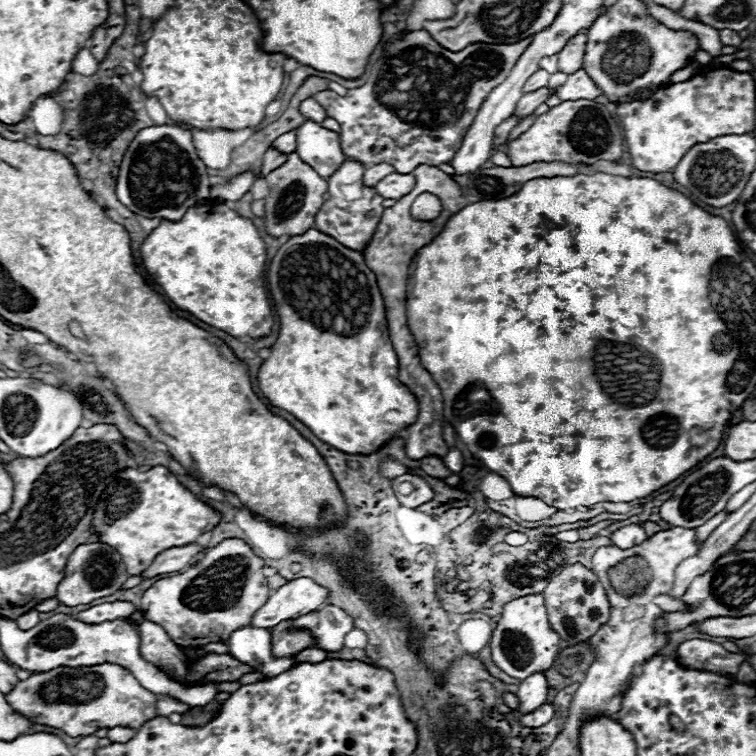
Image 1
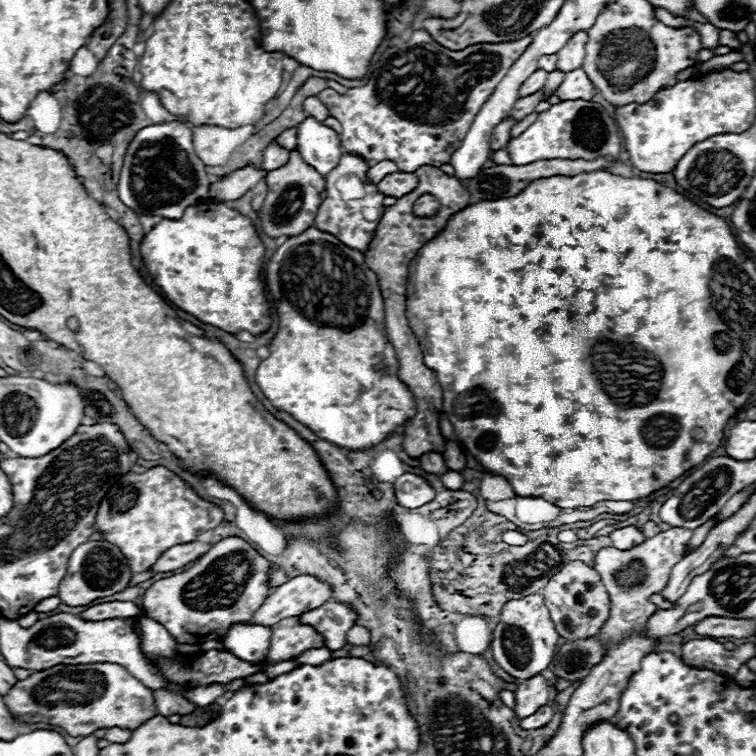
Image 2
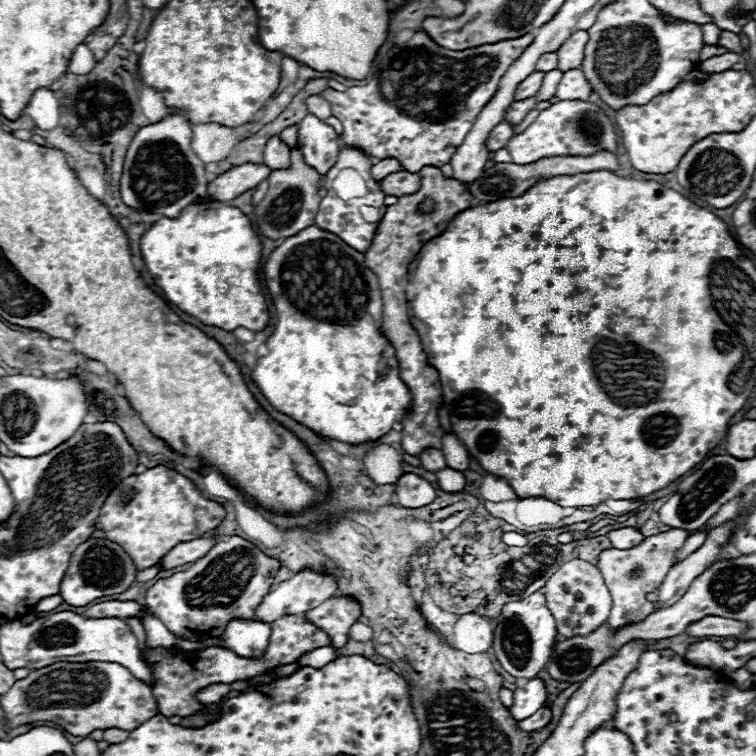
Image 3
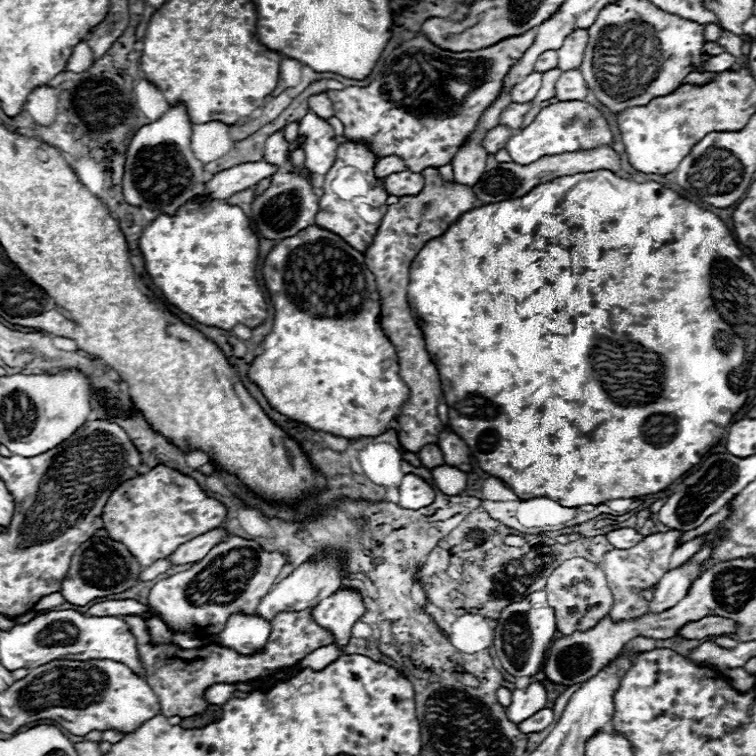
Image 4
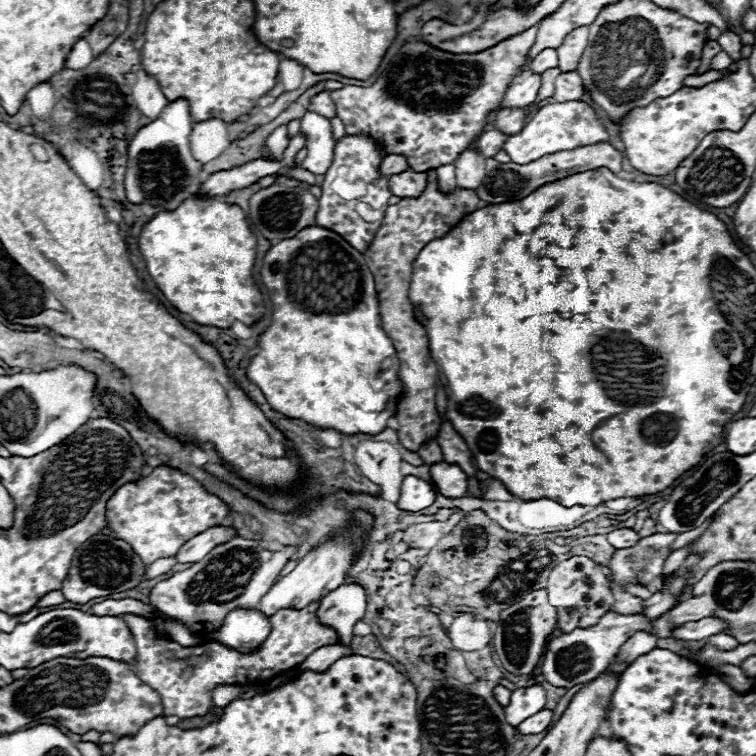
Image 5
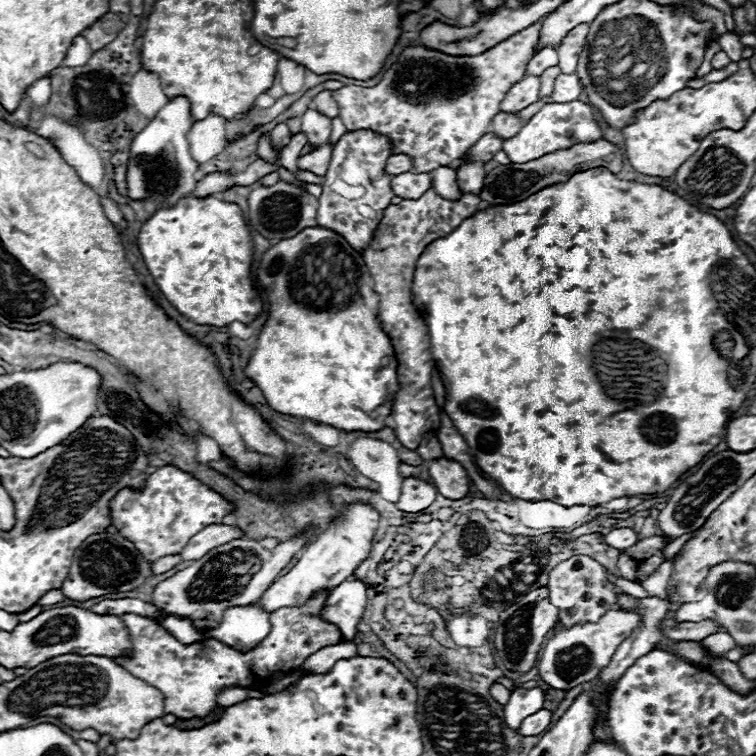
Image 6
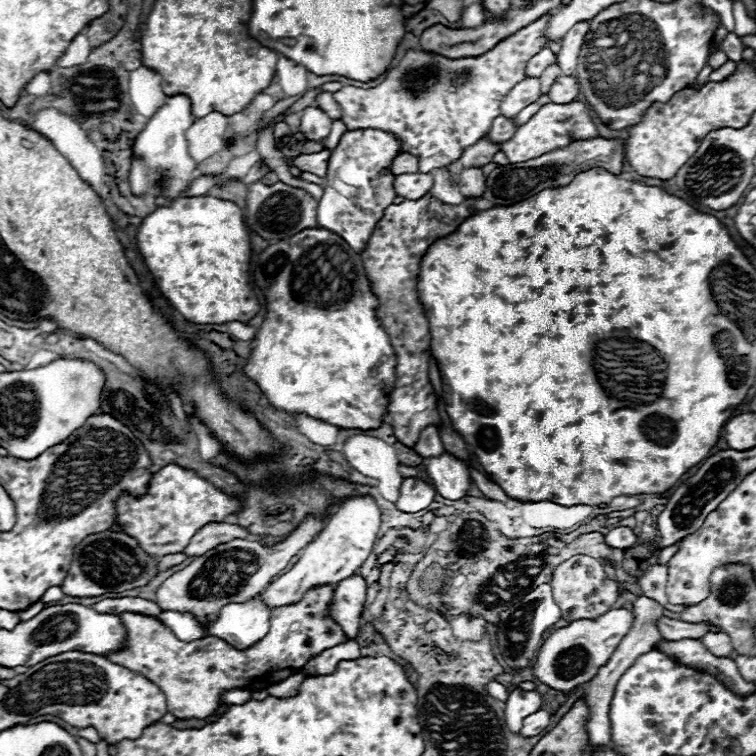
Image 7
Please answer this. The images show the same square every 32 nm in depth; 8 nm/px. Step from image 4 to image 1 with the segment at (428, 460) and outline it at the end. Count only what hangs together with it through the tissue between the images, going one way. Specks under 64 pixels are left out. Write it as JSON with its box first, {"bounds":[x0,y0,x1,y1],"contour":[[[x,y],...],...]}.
{"bounds":[420,456,450,480],"contour":[[[428,456],[428,458],[422,458],[420,462],[422,462],[420,468],[422,468],[428,476],[434,476],[434,478],[444,480],[444,478],[450,474],[450,470],[444,466],[442,458],[438,458],[438,456]]]}

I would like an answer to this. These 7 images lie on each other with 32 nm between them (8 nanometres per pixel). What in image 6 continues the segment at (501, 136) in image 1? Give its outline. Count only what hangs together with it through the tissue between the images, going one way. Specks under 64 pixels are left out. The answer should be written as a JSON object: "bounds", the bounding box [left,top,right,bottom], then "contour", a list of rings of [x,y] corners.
{"bounds":[468,134,502,162],"contour":[[[484,134],[474,146],[470,146],[468,148],[468,154],[474,158],[474,160],[480,160],[480,162],[488,162],[488,160],[492,160],[492,156],[496,154],[496,152],[500,152],[502,150],[502,140],[498,140],[498,138],[494,138],[494,134]]]}

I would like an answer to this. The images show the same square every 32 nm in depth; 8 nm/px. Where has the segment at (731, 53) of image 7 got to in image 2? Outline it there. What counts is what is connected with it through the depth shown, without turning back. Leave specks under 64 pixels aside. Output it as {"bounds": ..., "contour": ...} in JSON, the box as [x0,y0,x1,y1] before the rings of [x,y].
{"bounds":[720,30,740,50],"contour":[[[722,30],[720,32],[720,46],[728,46],[730,50],[740,50],[740,38],[736,32]]]}

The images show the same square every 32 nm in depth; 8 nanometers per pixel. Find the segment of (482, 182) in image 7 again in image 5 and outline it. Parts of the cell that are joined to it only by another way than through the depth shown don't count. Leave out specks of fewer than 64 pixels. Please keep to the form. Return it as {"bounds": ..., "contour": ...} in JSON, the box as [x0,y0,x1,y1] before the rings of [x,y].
{"bounds":[456,146,486,190],"contour":[[[470,146],[468,150],[464,150],[458,160],[456,160],[456,184],[460,188],[468,188],[468,190],[478,190],[480,182],[484,180],[486,168],[484,168],[486,160],[474,152],[474,146]]]}

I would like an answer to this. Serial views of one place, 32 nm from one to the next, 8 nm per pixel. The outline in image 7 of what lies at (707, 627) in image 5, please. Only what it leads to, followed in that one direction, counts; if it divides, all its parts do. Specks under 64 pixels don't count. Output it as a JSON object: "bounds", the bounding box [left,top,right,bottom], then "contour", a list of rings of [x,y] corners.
{"bounds":[656,616,712,640],"contour":[[[662,616],[656,622],[656,628],[662,634],[662,638],[666,638],[666,640],[682,640],[682,638],[702,638],[712,626],[704,624],[704,622],[702,624],[690,624],[690,622]]]}

